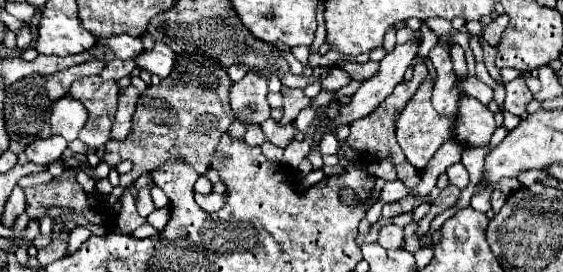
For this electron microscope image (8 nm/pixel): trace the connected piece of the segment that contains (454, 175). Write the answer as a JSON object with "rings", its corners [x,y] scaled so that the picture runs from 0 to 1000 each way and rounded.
{"rings":[[[821,603],[799,610],[799,618],[792,625],[792,640],[796,640],[799,676],[806,676],[806,684],[813,684],[813,691],[828,691],[828,684],[831,684],[831,632],[828,632],[828,618],[824,618]]]}

